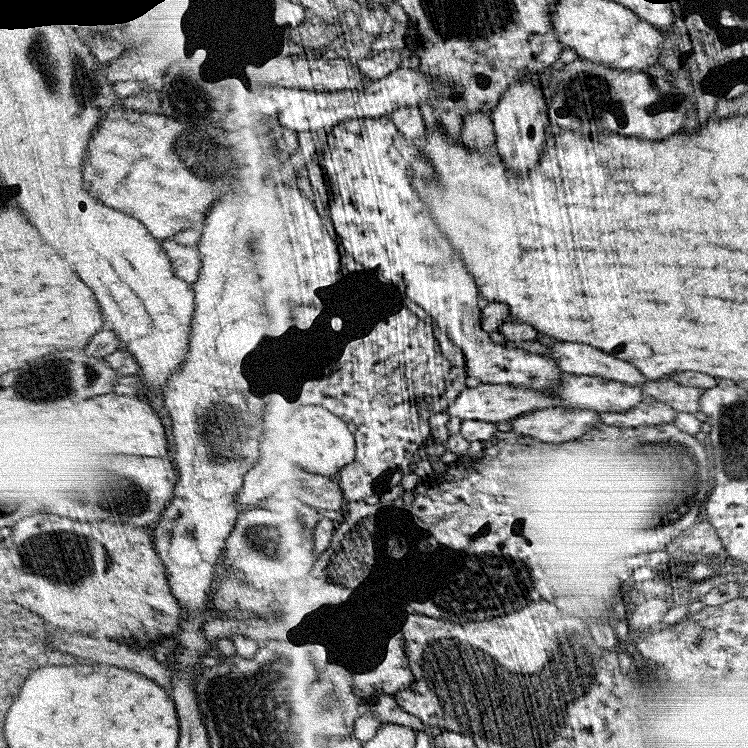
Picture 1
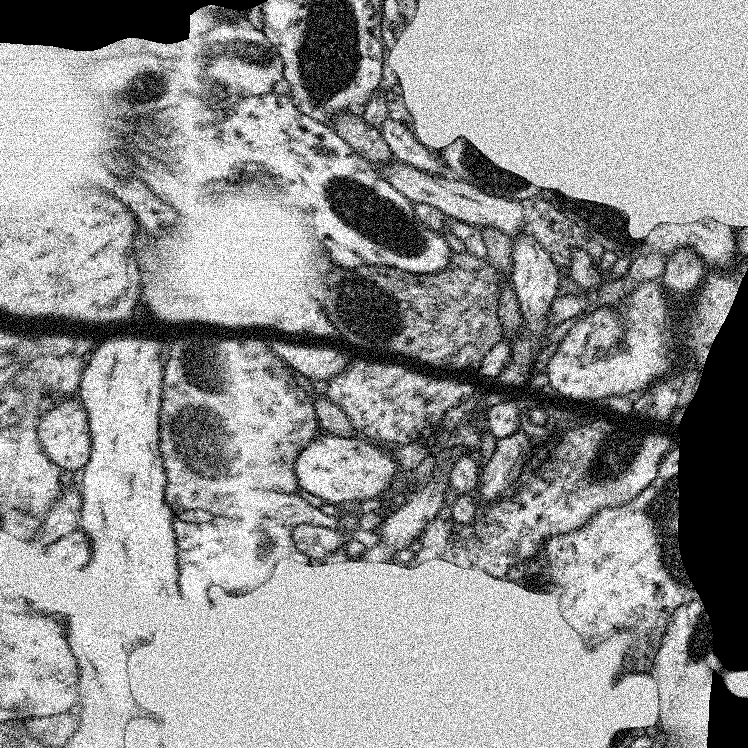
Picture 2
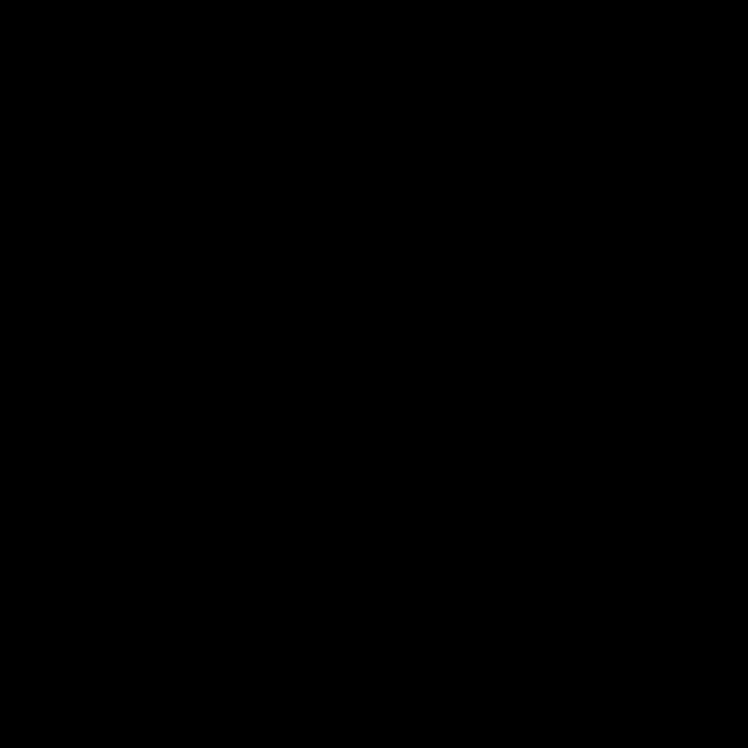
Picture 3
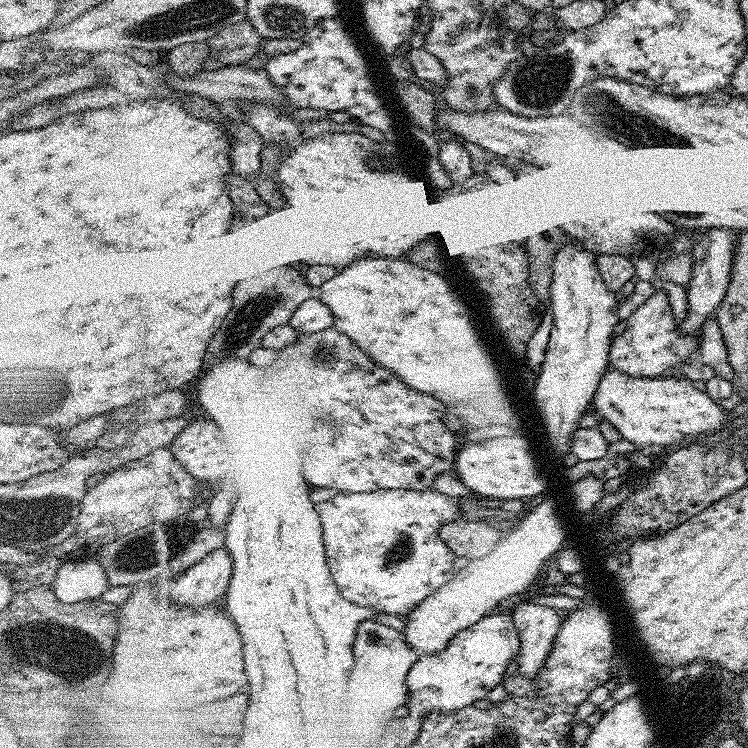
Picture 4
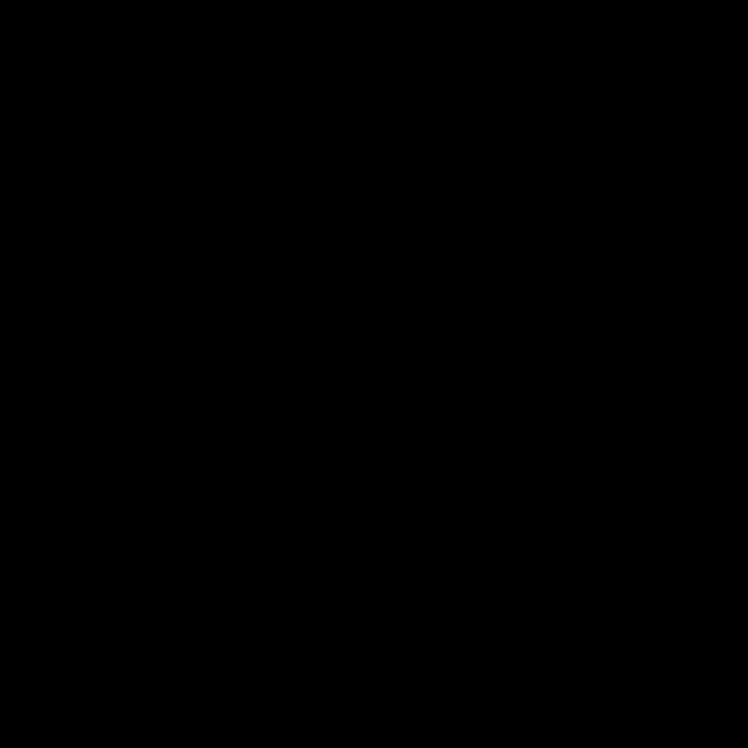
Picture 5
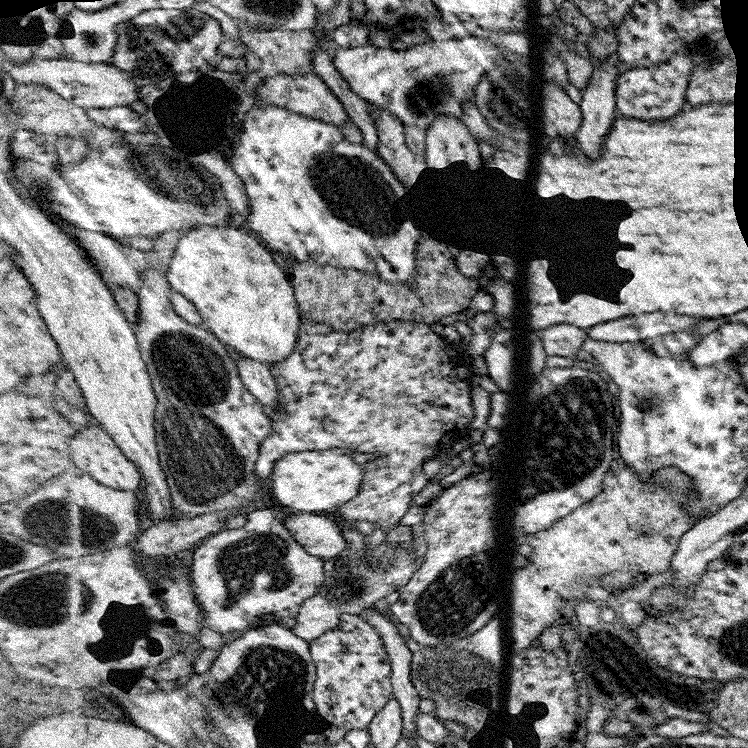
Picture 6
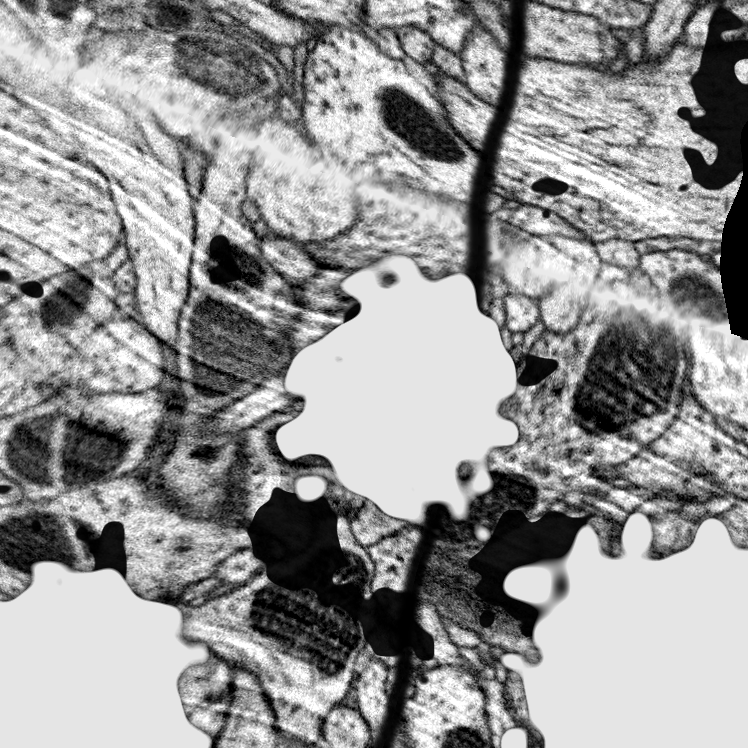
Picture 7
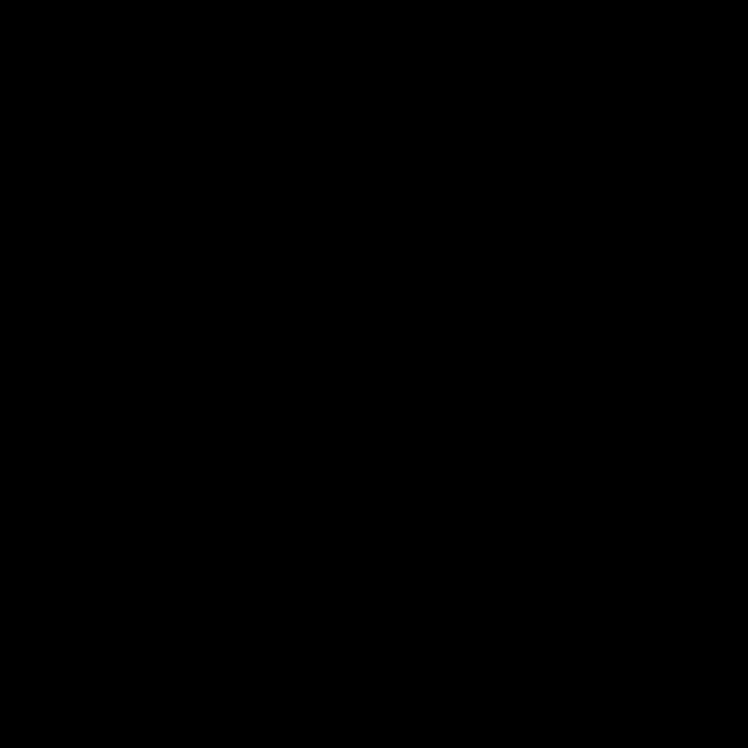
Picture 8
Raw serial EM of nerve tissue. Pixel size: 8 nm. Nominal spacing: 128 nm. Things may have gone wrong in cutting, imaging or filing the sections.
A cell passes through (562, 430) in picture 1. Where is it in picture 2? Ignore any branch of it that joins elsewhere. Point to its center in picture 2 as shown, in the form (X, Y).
(511, 454)

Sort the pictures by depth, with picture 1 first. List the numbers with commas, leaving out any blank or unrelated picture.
1, 7, 6, 2, 4

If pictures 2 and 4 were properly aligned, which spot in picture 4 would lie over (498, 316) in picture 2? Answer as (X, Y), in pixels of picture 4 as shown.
(536, 296)

